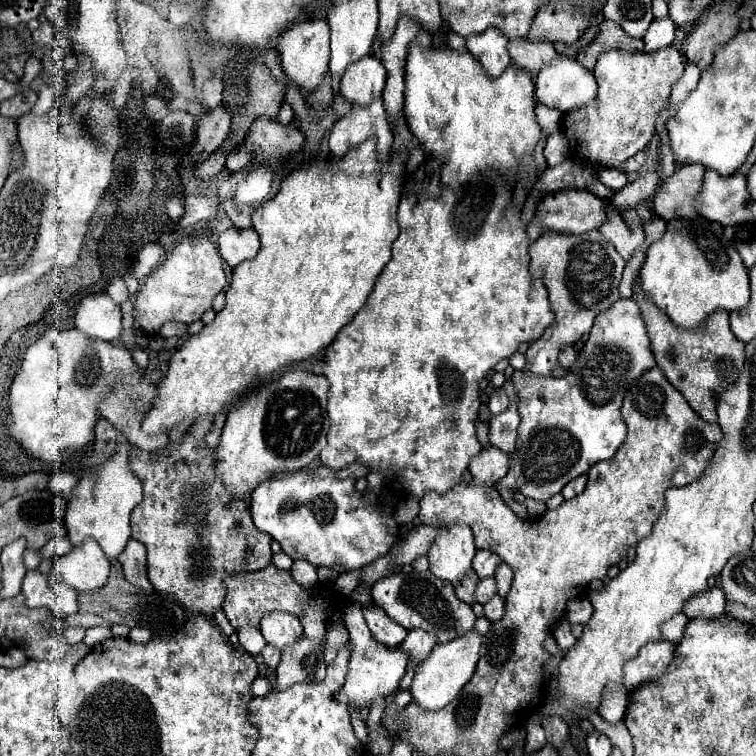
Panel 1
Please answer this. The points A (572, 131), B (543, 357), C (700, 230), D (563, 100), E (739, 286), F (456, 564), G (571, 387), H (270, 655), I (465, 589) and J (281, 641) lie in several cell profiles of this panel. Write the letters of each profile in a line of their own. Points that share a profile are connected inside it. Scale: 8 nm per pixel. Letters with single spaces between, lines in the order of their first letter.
A
B
C E
D
F
G
H
I
J

